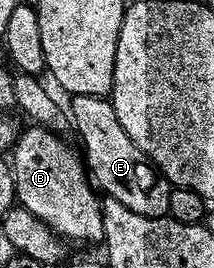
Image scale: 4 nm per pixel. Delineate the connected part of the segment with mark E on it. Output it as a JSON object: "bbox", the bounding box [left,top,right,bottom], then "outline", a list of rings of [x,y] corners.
{"bbox":[70,95,173,216],"outline":[[[75,95],[71,101],[70,125],[74,133],[76,129],[81,143],[84,144],[82,160],[91,180],[98,186],[99,192],[108,193],[104,195],[130,207],[130,211],[138,215],[165,216],[170,207],[173,186],[148,160],[146,154],[134,143],[134,139],[126,135],[122,123],[118,123],[118,115],[114,111],[111,100],[108,97],[94,95]]]}

